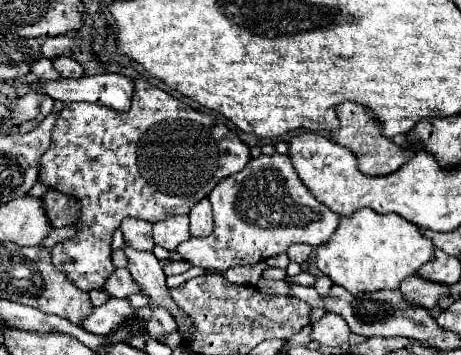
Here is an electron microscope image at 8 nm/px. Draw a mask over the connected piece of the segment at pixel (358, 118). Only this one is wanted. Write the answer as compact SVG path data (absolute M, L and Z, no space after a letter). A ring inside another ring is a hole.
M350 101L338 103L336 105L336 117L340 121L340 131L338 131L336 143L342 145L342 147L346 147L346 149L350 149L356 155L358 169L364 175L388 175L388 173L394 173L396 169L400 169L414 155L412 149L408 151L404 147L394 145L390 139L386 139L380 133L378 121L370 115L368 109L364 109L358 103L350 103Z

